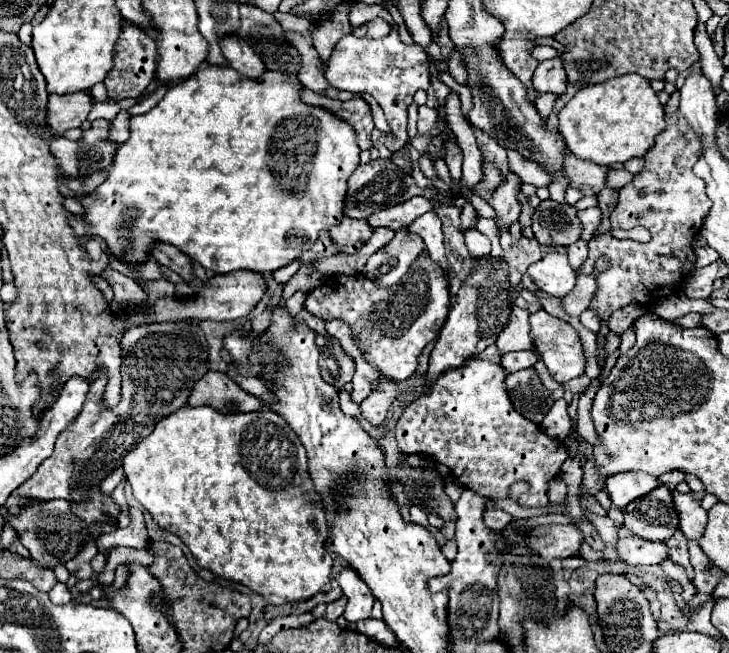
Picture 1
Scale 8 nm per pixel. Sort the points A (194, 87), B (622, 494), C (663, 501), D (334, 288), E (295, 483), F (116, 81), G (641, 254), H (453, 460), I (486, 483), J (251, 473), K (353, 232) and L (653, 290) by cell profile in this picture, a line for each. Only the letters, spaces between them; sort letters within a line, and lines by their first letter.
A
B
C
D
E J
F
G L
H I
K

